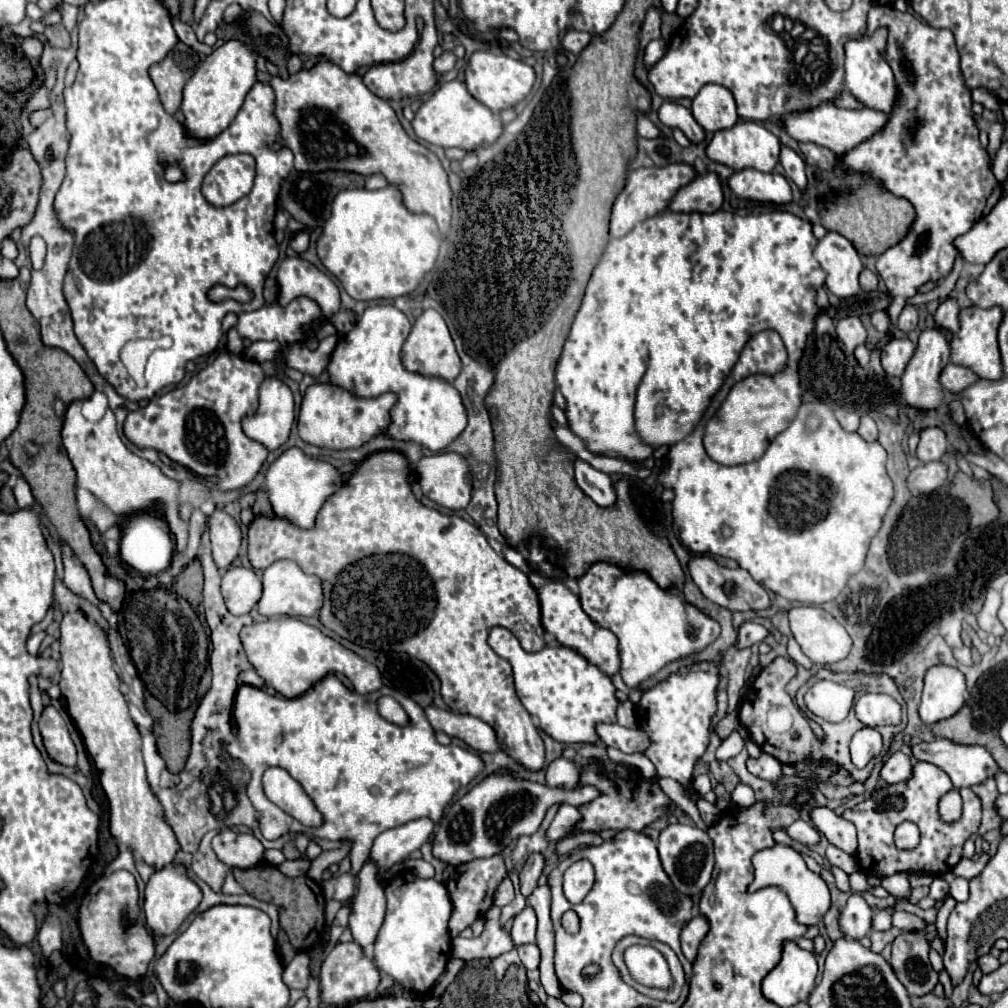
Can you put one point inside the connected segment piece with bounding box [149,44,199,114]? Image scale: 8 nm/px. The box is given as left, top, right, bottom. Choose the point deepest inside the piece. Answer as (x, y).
(171, 75)

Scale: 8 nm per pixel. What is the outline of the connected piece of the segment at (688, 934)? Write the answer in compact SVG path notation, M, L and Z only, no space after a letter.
M703 914L691 918L683 926L683 930L681 930L681 950L687 956L687 960L691 960L691 962L695 960L697 948L703 942L703 938L707 936L707 928L709 928L709 924L707 924L707 918Z

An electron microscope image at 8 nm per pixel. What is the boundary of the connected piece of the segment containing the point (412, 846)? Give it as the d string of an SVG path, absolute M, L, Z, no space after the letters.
M419 818L403 826L385 830L375 838L371 858L379 864L379 868L389 868L395 862L405 860L407 854L419 850L433 834L433 828L435 824L431 818Z

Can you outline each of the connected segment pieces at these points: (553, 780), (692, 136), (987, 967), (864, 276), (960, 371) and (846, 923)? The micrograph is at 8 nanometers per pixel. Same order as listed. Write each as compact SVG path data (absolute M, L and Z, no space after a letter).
M557 758L547 766L547 784L553 788L577 788L579 782L579 768L565 758Z
M663 102L659 108L659 120L669 128L679 128L691 142L701 142L705 138L705 130L697 124L691 110L677 102Z
M985 954L985 956L981 956L979 960L977 960L977 964L979 964L979 968L983 970L983 974L989 974L989 972L995 972L1001 964L999 964L999 960L995 958L995 956L991 956L991 954Z
M867 268L861 272L859 282L861 282L861 288L863 288L865 292L873 292L873 290L879 286L879 278L877 278L871 270L867 270Z
M947 364L945 370L941 372L941 386L953 394L959 394L961 390L965 390L967 386L975 384L979 380L979 376L975 372L971 372L965 366L957 366L957 364Z
M853 894L845 908L841 910L841 916L839 916L839 930L847 936L847 938L853 938L853 940L859 940L863 938L869 928L871 928L871 914L873 910L867 906L867 902Z

